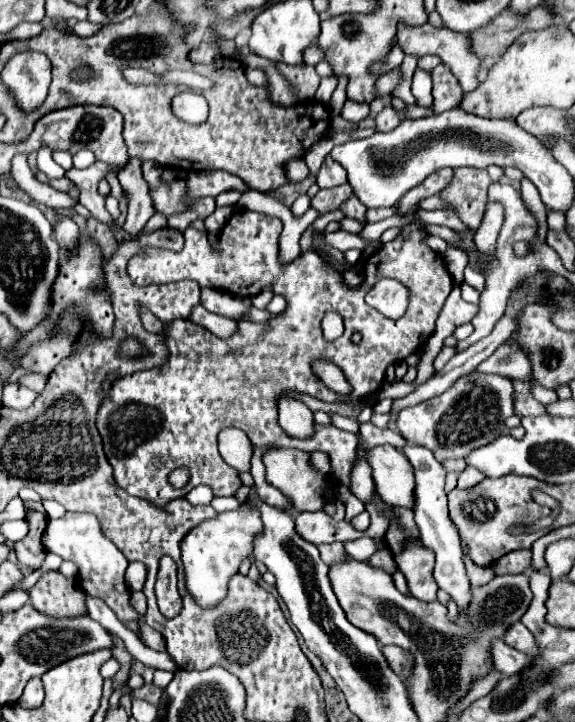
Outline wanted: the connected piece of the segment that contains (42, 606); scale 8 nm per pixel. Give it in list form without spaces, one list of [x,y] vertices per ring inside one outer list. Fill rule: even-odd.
[[[58,570],[52,572],[58,578],[40,578],[30,590],[30,602],[36,610],[48,616],[82,616],[86,614],[82,588],[68,580]]]

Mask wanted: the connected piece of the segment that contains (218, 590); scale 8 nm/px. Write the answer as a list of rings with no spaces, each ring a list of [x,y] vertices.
[[[244,502],[238,510],[222,512],[212,520],[200,522],[184,536],[184,540],[180,542],[180,550],[186,576],[186,590],[194,596],[200,608],[216,608],[216,604],[224,600],[228,592],[228,580],[238,572],[242,560],[252,554],[254,538],[260,532],[260,512],[256,508],[250,508],[248,502]]]

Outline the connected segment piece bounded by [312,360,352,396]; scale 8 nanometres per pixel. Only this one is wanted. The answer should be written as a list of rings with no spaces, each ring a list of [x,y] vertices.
[[[316,360],[314,364],[312,364],[312,372],[316,374],[316,378],[318,378],[326,388],[330,388],[344,396],[351,394],[352,388],[350,384],[342,370],[337,367],[334,362],[330,362],[330,360]]]

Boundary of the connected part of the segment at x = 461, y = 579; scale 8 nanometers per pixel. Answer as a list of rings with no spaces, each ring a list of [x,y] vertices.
[[[406,444],[406,448],[402,450],[410,464],[414,466],[414,474],[416,474],[416,504],[414,504],[414,514],[416,514],[416,526],[420,530],[422,542],[434,550],[436,554],[436,568],[434,568],[434,578],[438,582],[440,588],[444,588],[458,604],[458,608],[466,608],[472,594],[470,594],[470,582],[466,576],[466,568],[462,562],[462,550],[460,550],[460,540],[458,540],[458,532],[456,526],[452,524],[450,516],[448,516],[448,504],[446,504],[446,494],[444,494],[444,480],[446,480],[446,472],[442,468],[442,464],[432,456],[432,452],[424,446],[416,446],[416,444]]]

